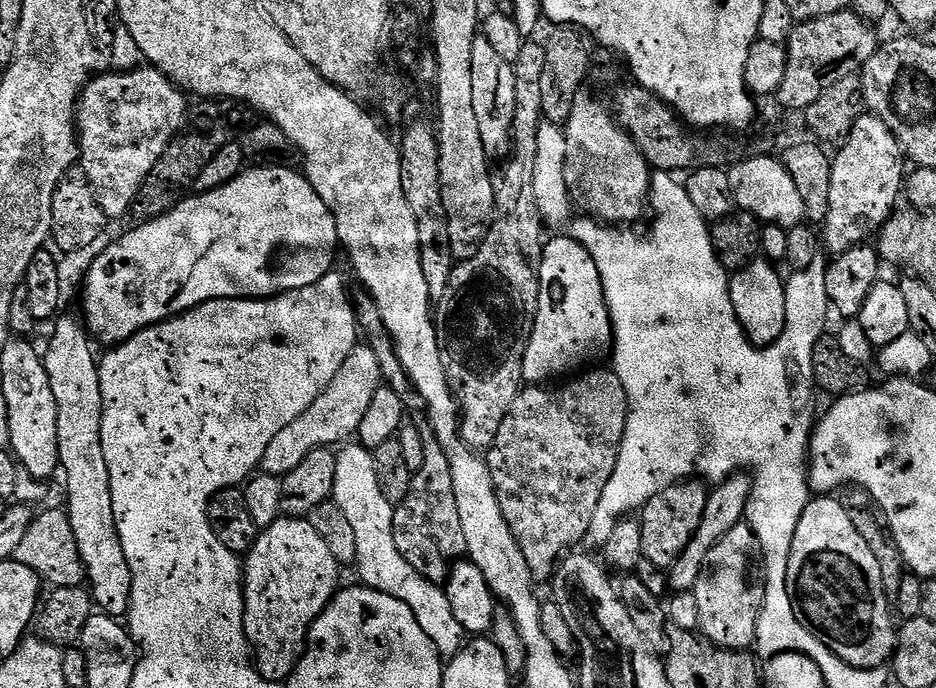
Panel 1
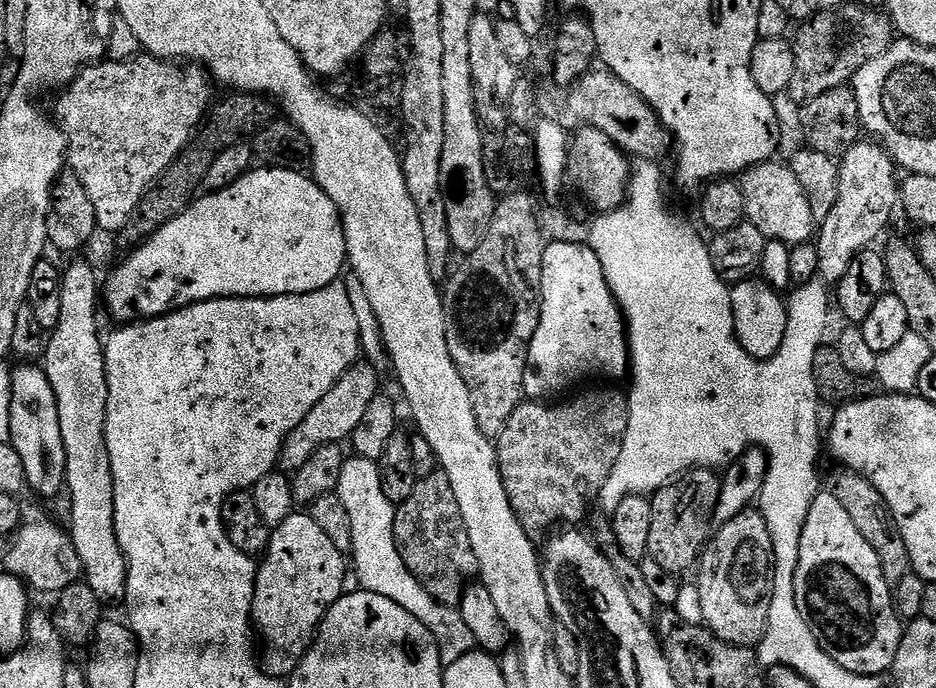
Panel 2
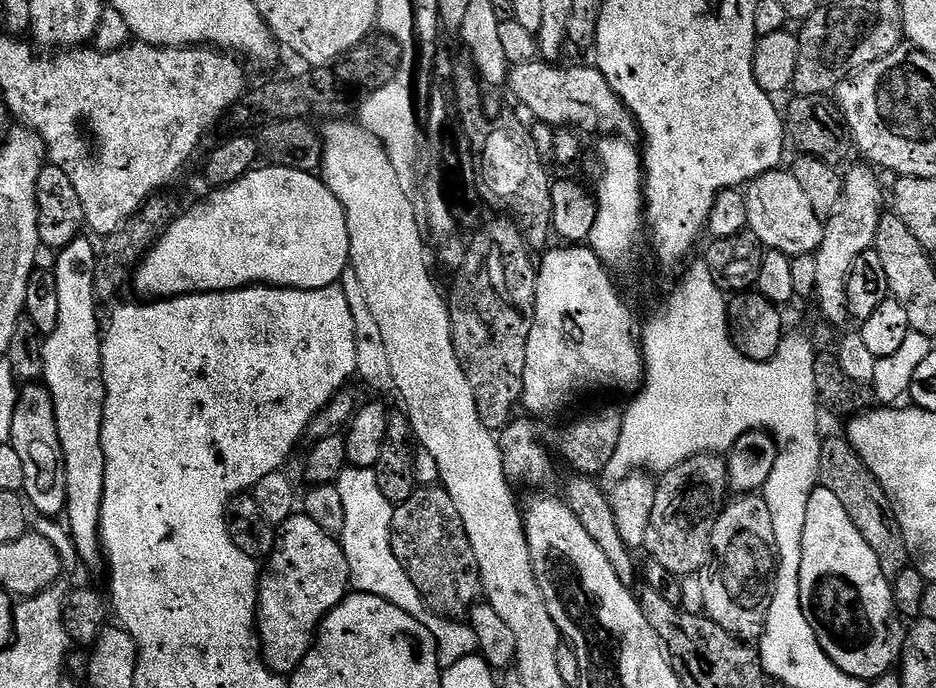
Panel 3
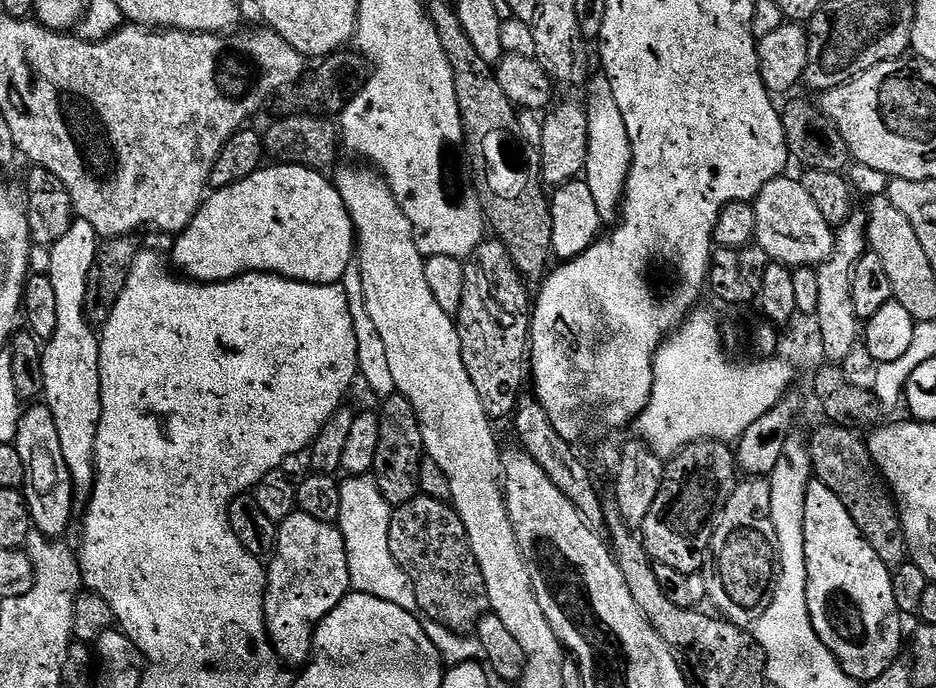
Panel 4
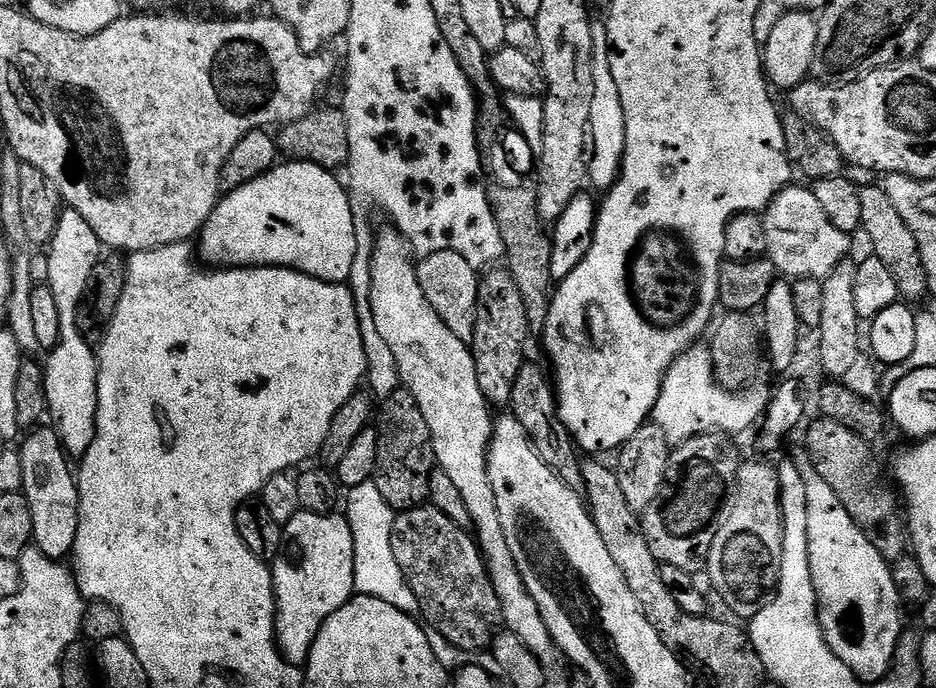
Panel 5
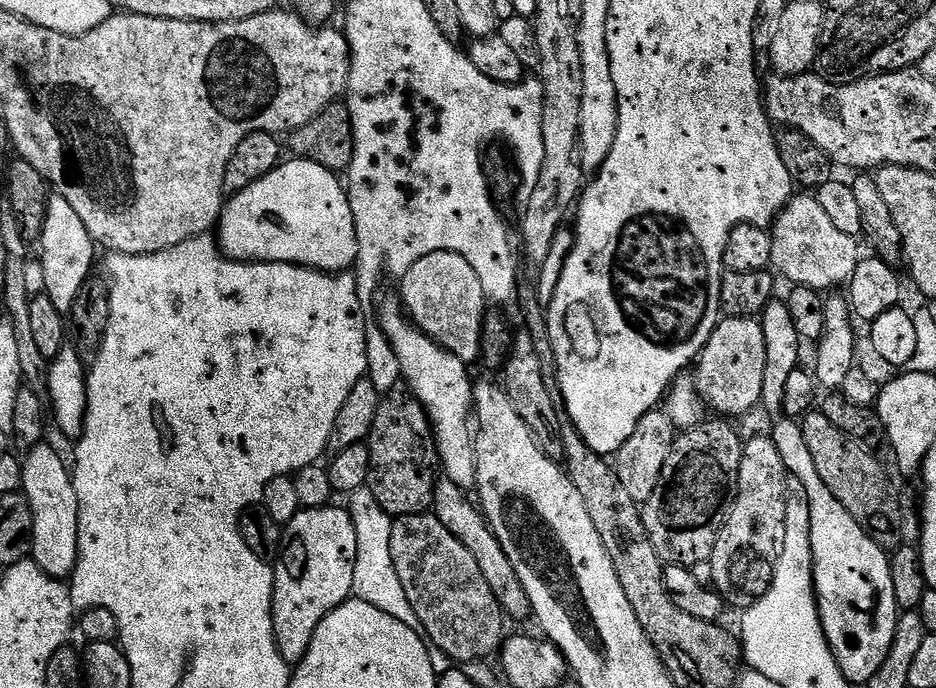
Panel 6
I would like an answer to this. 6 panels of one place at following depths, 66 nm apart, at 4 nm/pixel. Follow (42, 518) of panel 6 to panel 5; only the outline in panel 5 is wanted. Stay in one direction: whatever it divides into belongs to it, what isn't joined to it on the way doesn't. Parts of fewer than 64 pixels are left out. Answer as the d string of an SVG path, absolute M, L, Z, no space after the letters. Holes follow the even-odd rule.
M40 426L29 431L24 445L18 448L22 458L24 497L30 502L30 514L34 518L32 538L34 546L46 554L46 558L63 561L71 557L78 534L80 517L80 490L77 477L68 469L70 457L60 444L55 428Z

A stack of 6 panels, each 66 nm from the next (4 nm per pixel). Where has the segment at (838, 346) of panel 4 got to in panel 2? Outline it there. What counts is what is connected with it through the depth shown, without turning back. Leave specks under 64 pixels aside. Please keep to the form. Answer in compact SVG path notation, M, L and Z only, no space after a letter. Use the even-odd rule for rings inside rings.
M861 139L849 152L845 152L838 160L840 177L838 178L838 198L834 202L834 210L825 220L819 221L818 235L814 243L818 250L818 276L825 285L839 284L842 274L850 268L850 262L858 253L871 249L872 244L884 232L884 227L892 220L892 211L898 208L898 169L891 156L879 143L871 139Z

